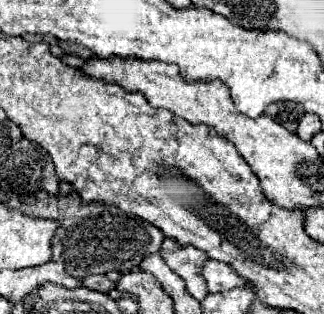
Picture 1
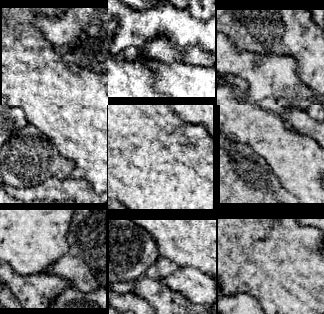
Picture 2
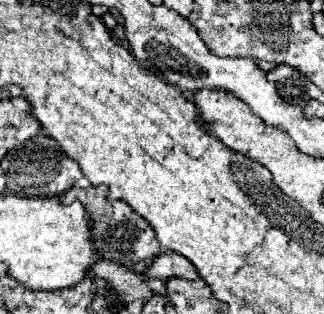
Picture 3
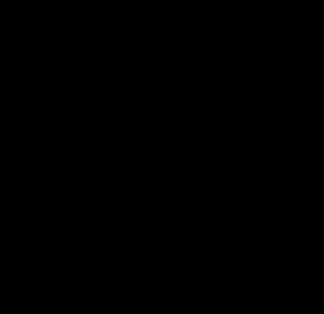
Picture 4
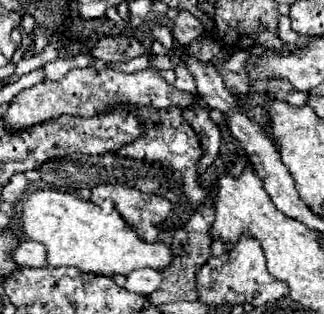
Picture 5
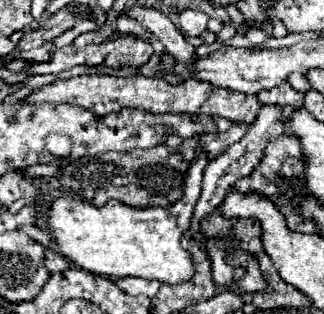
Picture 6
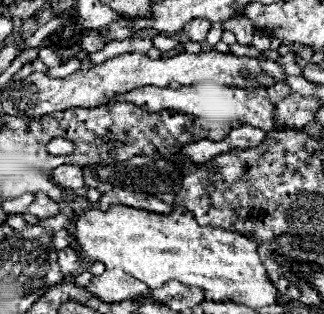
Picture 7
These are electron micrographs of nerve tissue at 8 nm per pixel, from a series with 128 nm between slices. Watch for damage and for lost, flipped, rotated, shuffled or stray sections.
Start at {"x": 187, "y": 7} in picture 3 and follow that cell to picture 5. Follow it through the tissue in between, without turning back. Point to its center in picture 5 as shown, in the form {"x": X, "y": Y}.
{"x": 188, "y": 28}

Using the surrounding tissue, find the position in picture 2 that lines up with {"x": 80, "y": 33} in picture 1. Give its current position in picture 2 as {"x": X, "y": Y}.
{"x": 81, "y": 41}

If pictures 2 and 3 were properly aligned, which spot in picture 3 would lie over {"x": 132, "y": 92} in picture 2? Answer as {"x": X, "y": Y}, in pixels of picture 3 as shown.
{"x": 131, "y": 97}

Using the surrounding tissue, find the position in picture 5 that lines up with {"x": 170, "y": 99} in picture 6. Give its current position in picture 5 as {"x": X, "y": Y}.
{"x": 172, "y": 99}

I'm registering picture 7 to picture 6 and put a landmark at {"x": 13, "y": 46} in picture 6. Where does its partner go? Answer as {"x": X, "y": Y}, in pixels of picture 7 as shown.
{"x": 11, "y": 46}

